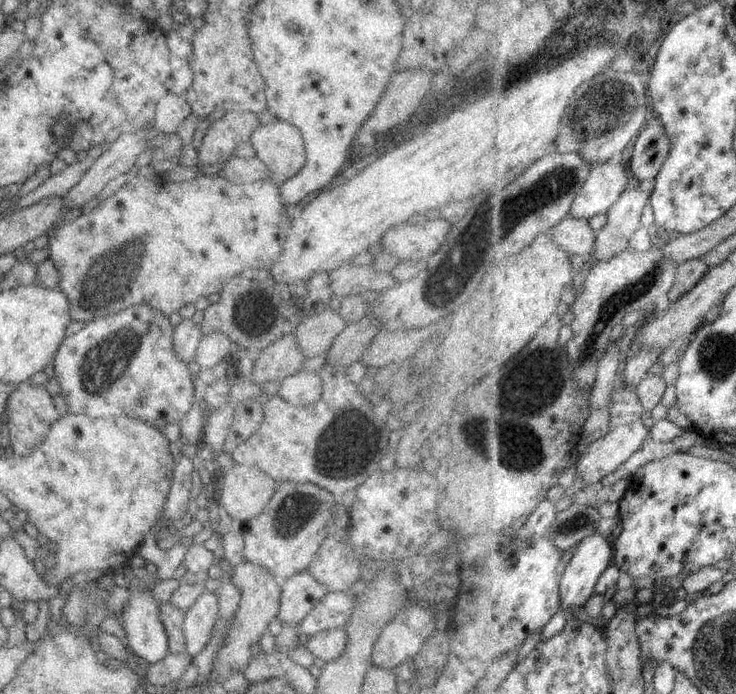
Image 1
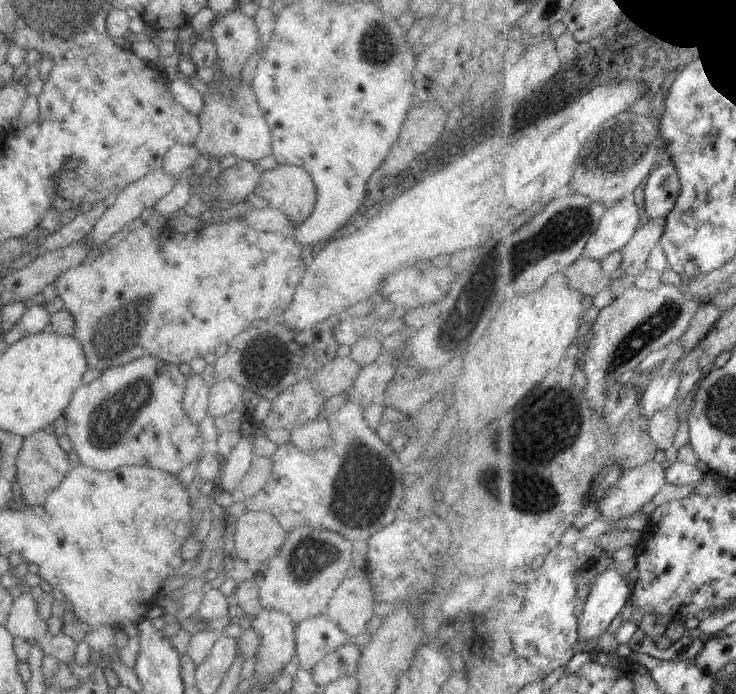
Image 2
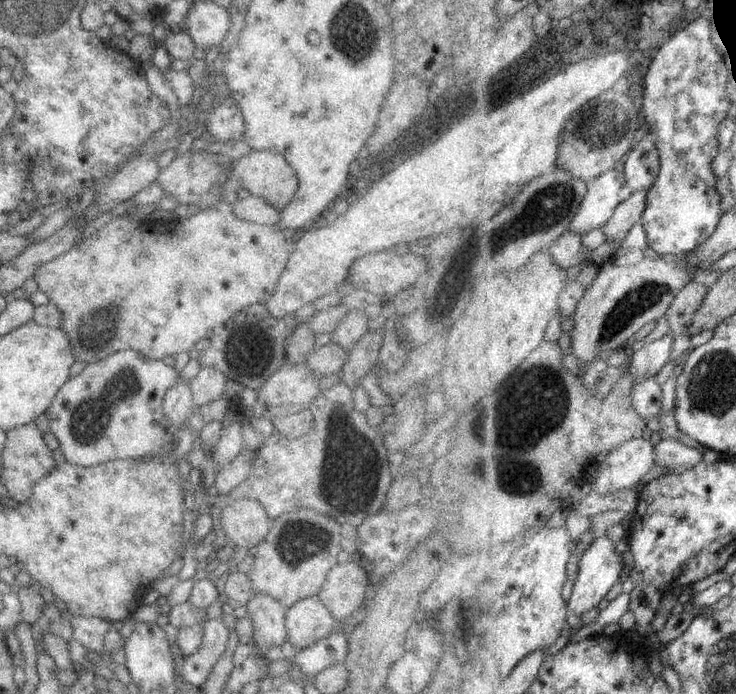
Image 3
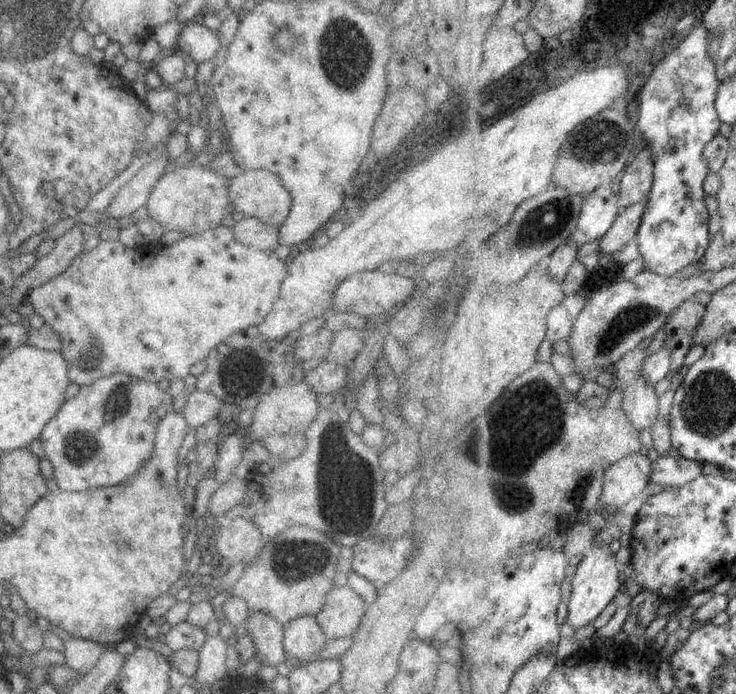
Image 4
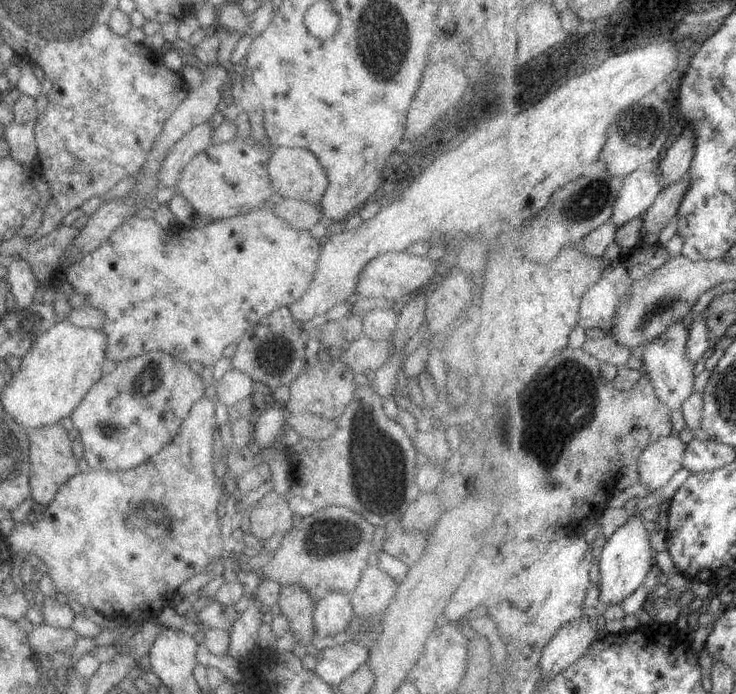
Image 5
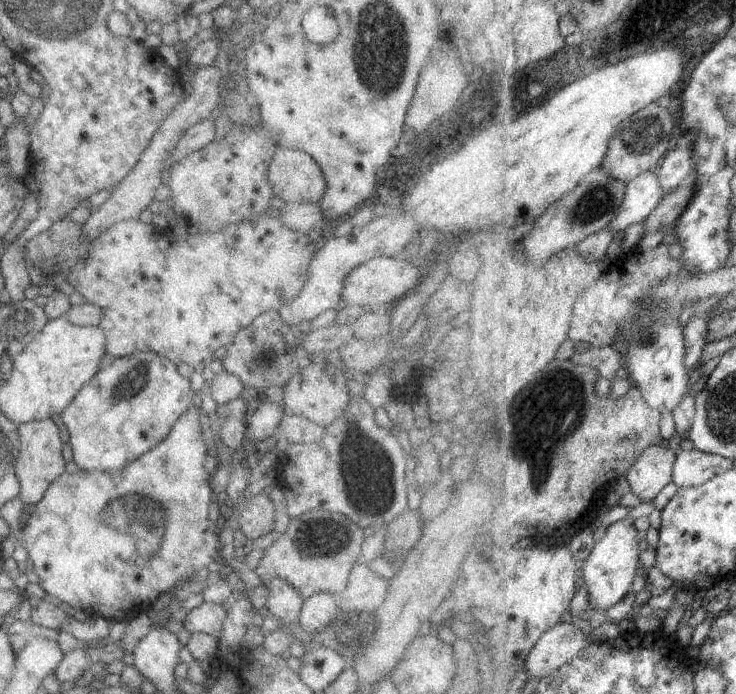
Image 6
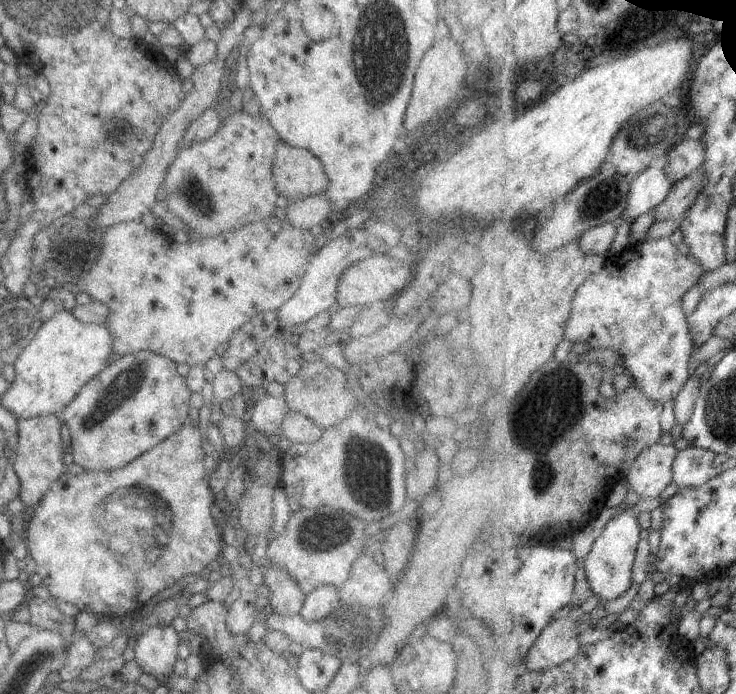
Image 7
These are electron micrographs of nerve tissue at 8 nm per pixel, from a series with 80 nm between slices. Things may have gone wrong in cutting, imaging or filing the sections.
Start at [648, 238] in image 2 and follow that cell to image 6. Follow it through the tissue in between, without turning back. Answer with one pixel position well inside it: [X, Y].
[676, 203]

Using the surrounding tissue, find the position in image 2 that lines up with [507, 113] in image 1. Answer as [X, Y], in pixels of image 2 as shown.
[515, 159]

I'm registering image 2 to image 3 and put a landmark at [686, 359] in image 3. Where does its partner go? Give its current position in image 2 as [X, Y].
[703, 380]

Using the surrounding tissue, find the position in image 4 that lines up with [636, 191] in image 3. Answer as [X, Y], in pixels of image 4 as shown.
[628, 211]

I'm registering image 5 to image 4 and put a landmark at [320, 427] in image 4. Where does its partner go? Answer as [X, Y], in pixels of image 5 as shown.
[352, 410]

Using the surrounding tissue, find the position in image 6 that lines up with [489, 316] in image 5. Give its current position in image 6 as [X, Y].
[481, 325]

